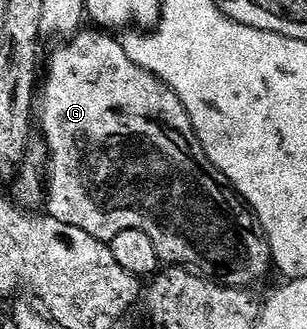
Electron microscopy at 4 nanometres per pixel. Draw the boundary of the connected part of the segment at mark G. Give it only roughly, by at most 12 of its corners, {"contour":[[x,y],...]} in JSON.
{"contour":[[118,37],[46,63],[46,213],[225,286],[262,224]]}

